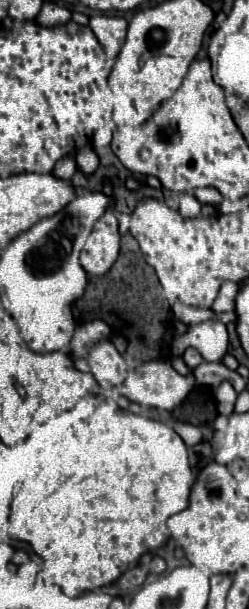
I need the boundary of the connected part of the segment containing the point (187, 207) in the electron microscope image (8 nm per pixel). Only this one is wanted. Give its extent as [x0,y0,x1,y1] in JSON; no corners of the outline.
[180,194,202,218]

